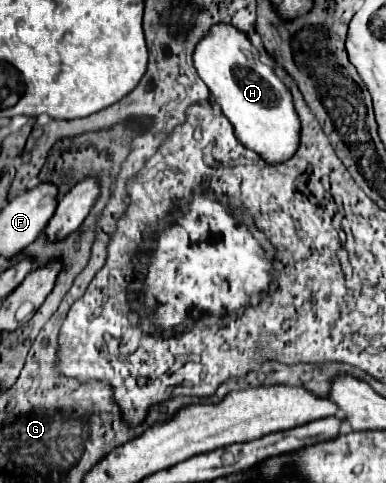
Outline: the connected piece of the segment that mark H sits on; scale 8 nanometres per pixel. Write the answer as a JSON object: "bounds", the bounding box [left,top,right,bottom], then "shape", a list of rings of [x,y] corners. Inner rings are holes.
{"bounds":[194,25,300,165],"shape":[[[228,25],[212,27],[210,35],[198,43],[194,51],[194,67],[208,85],[222,113],[232,123],[236,139],[262,155],[270,165],[284,163],[294,157],[300,145],[300,119],[292,105],[288,87],[276,77],[272,67],[256,61],[258,51],[242,31]]]}

